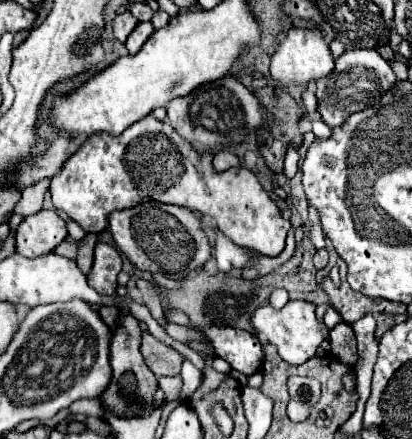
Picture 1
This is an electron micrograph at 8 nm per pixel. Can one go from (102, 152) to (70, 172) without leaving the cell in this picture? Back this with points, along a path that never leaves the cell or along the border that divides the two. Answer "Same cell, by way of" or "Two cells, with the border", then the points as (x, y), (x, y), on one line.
Same cell, by way of (88, 170)

